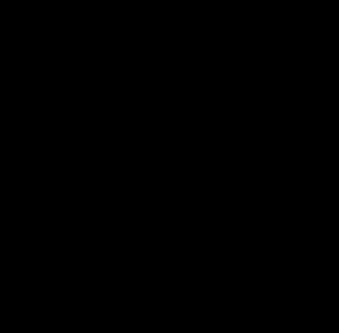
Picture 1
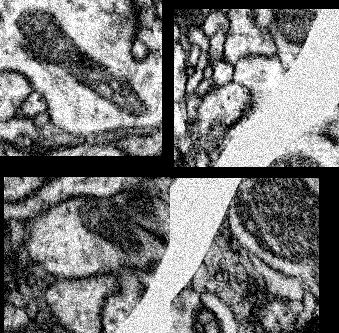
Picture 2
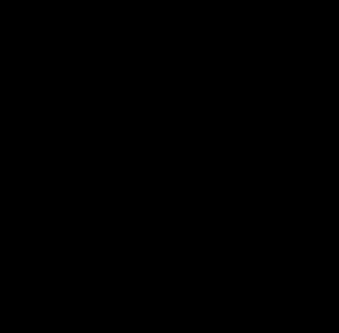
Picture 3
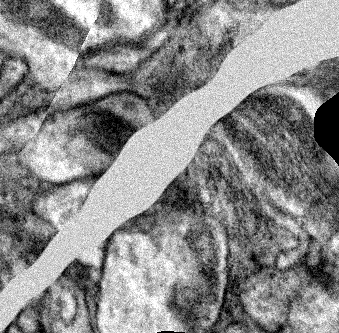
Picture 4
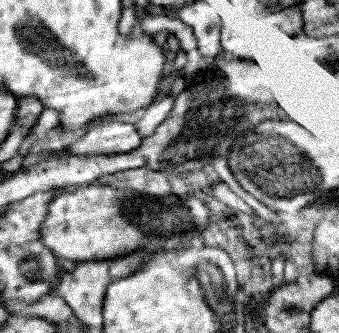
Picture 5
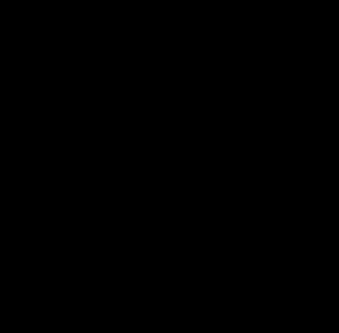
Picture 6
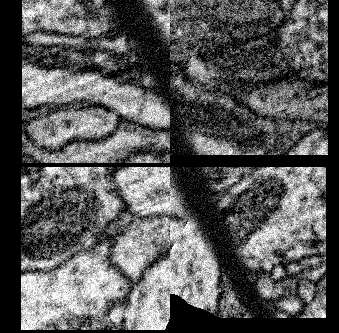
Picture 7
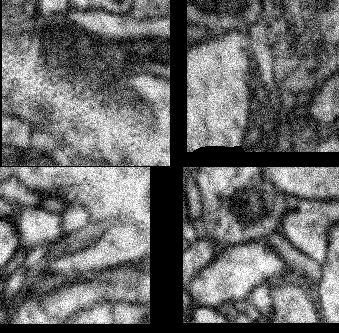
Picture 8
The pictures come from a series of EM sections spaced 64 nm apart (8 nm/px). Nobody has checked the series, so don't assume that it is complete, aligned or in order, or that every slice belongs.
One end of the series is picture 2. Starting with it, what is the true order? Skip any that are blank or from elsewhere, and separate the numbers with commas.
2, 4, 5, 8, 7

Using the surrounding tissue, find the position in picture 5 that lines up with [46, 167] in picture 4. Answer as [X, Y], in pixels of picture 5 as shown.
[61, 242]

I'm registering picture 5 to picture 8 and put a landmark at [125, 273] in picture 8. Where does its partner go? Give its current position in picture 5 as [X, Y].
[108, 166]

